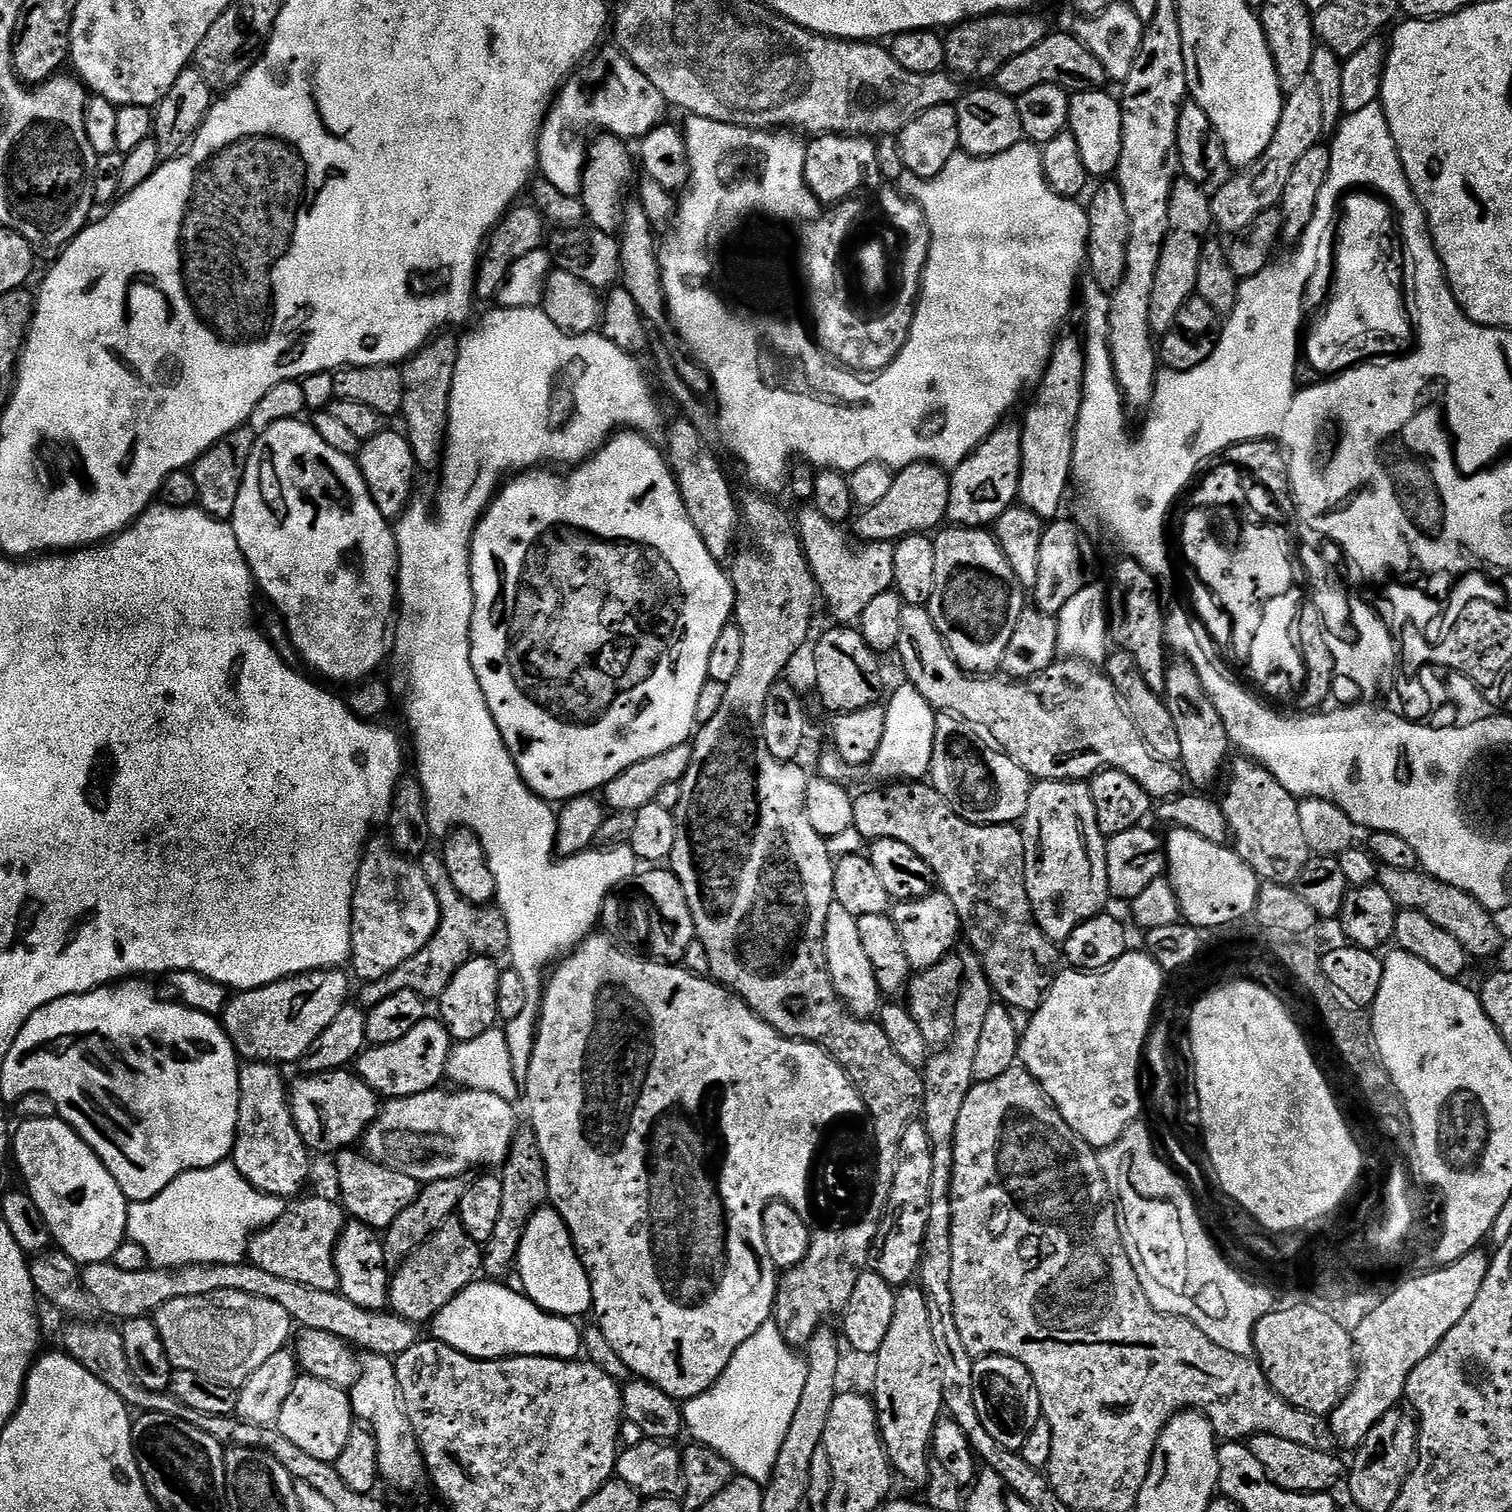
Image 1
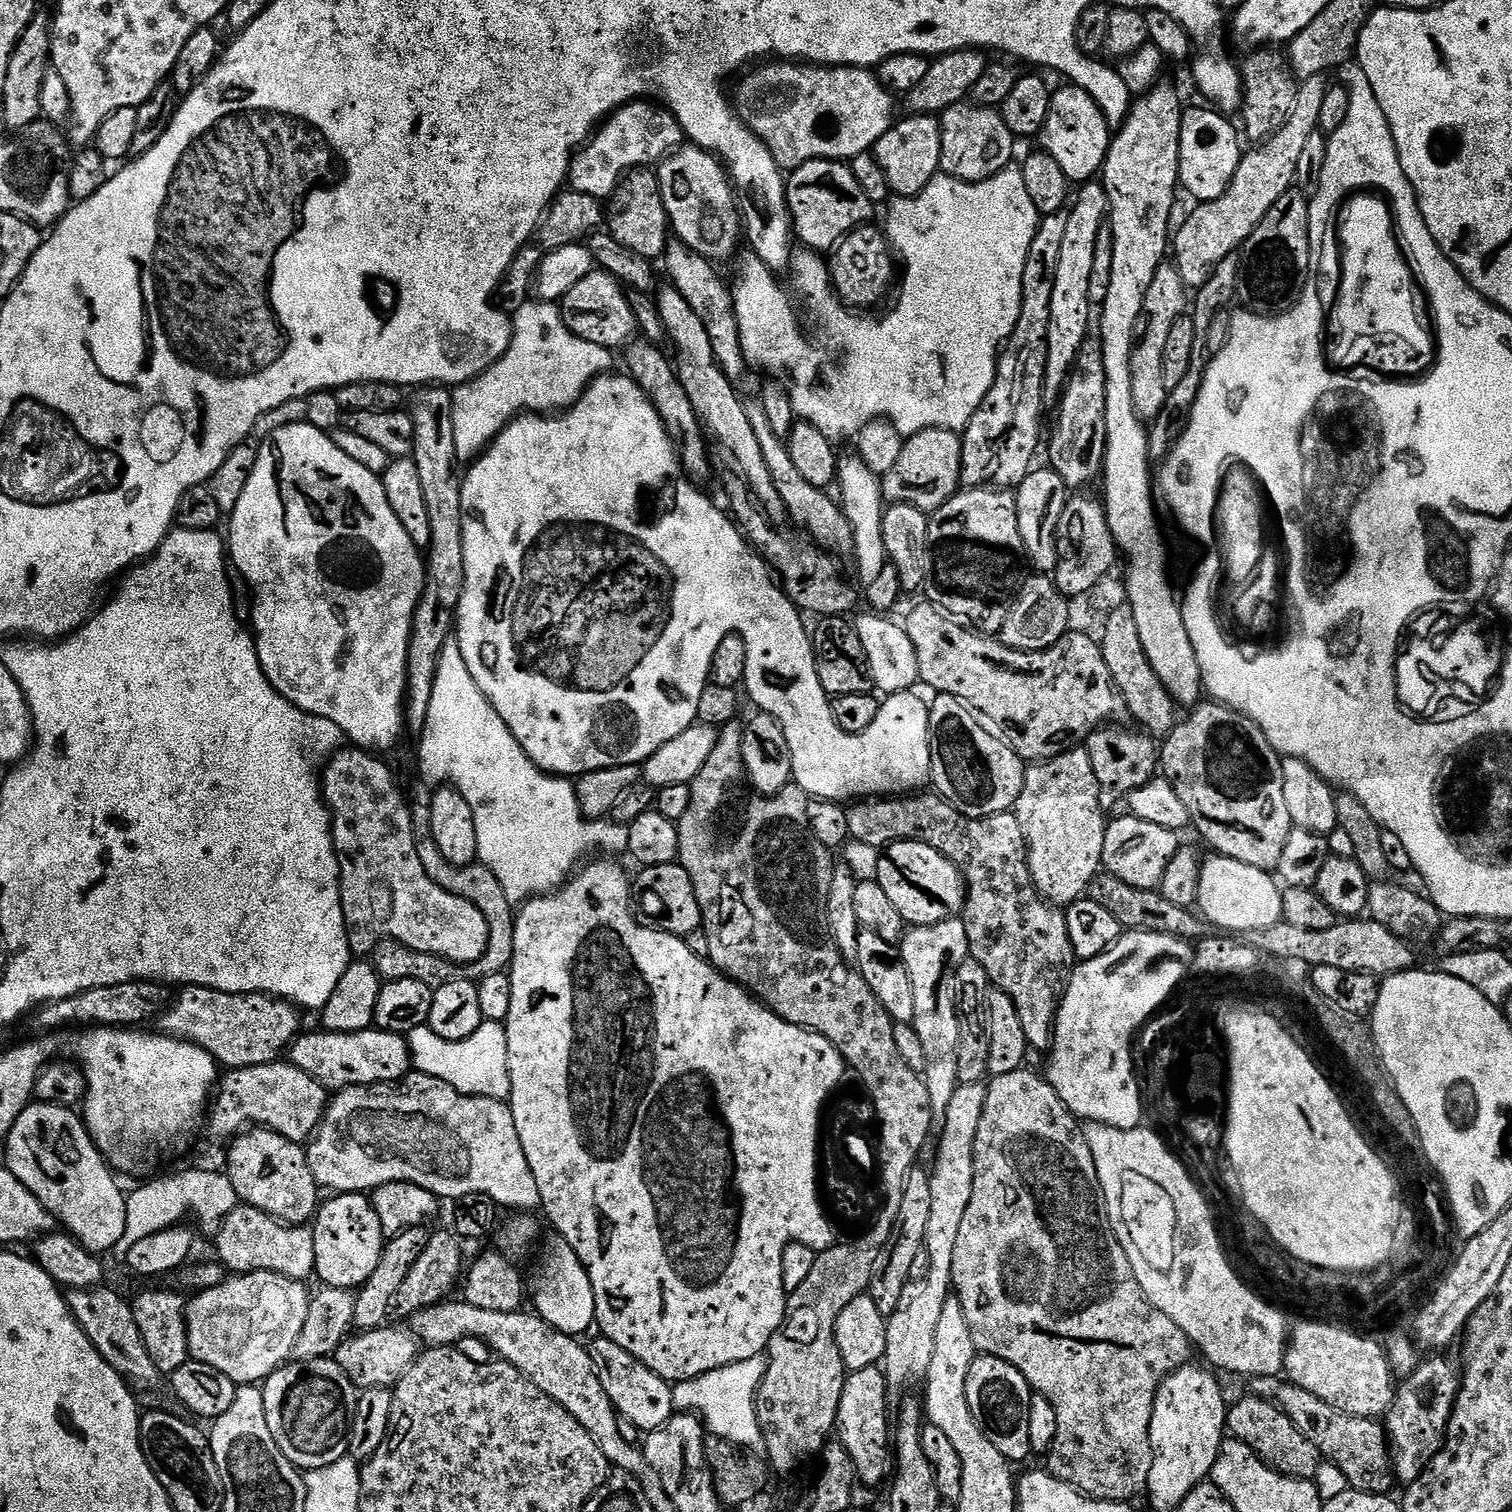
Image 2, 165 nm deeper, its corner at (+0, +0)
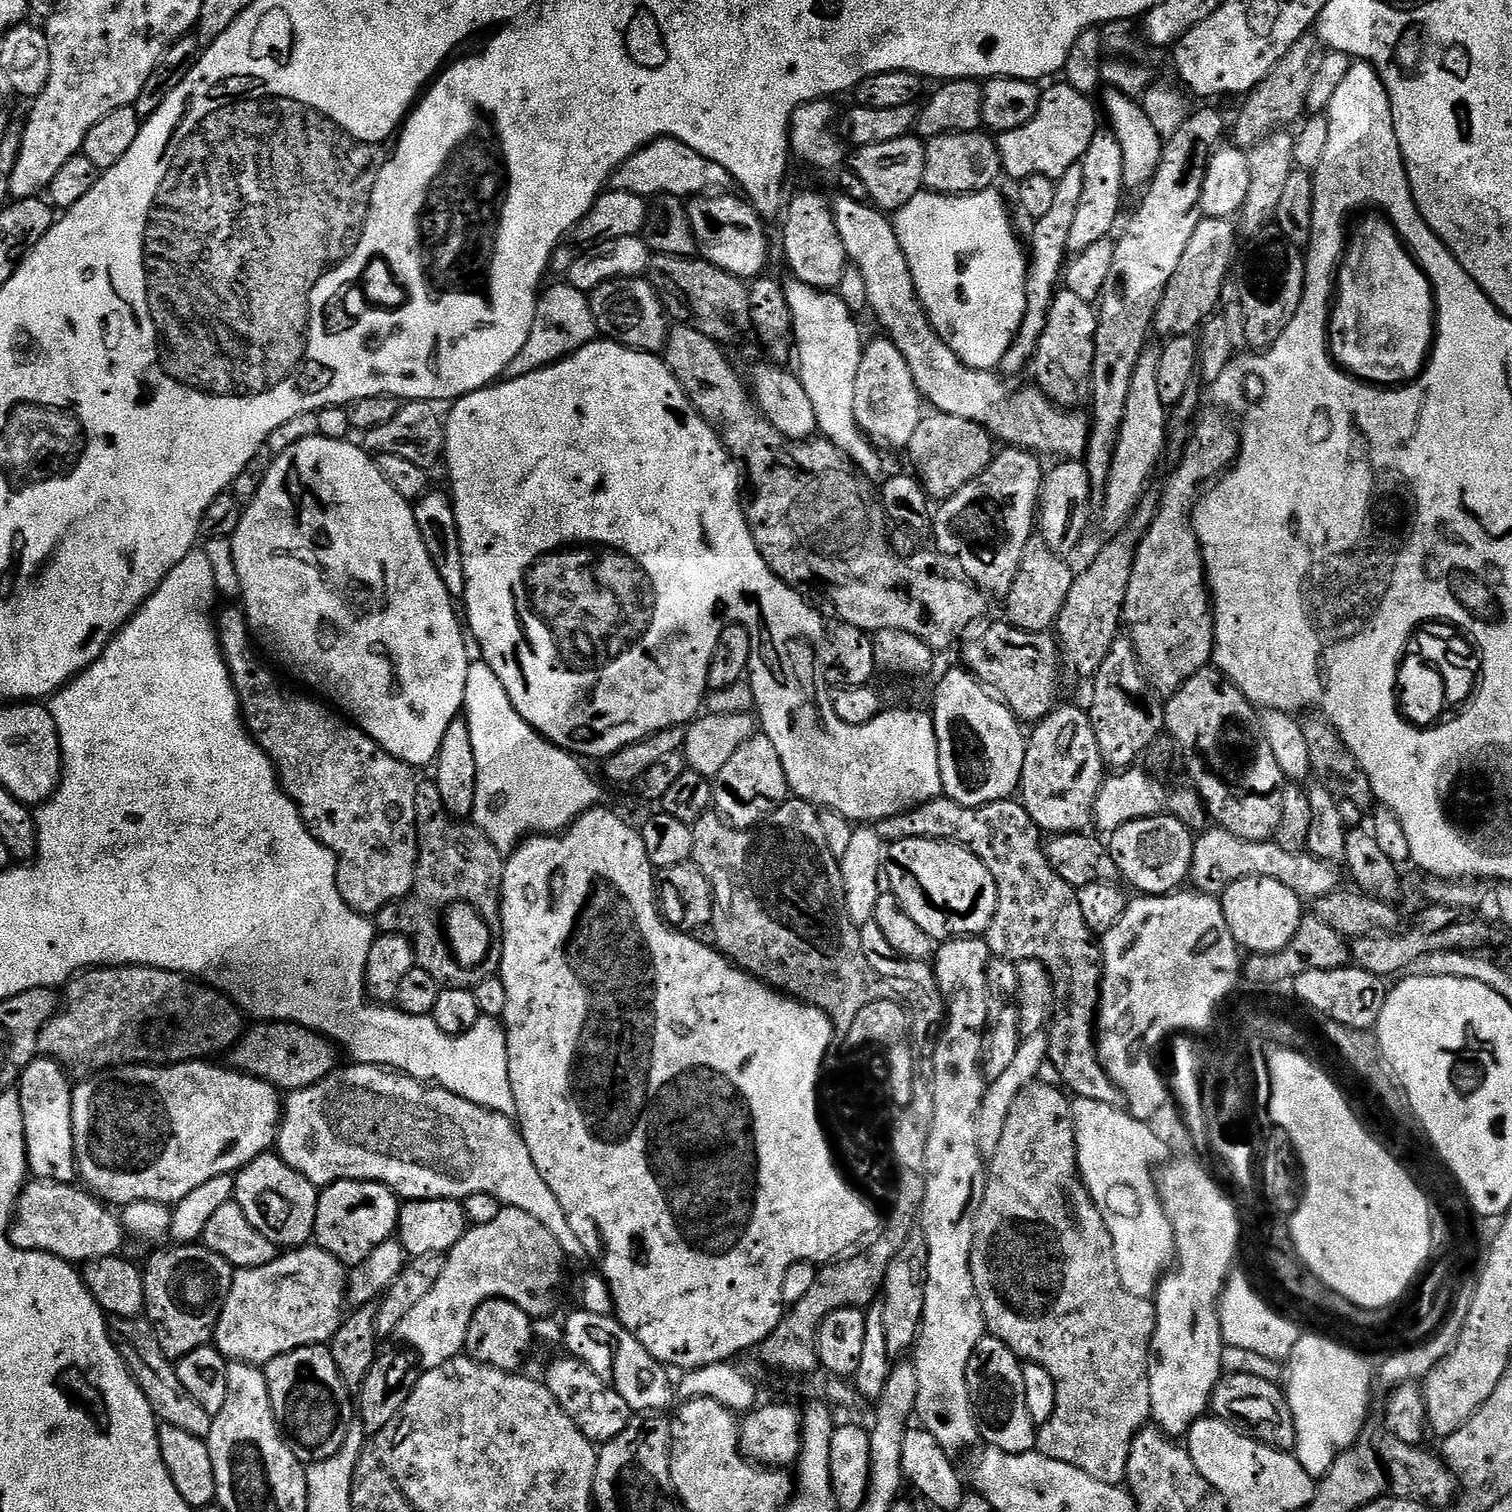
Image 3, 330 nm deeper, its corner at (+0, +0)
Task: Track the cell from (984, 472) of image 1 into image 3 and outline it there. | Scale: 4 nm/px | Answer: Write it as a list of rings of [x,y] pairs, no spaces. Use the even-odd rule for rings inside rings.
[[[1075,164],[1070,166],[1070,170],[1066,170],[1066,174],[1062,174],[1062,178],[1056,181],[1056,189],[1054,190],[1054,203],[1043,218],[1038,218],[1031,225],[1032,227],[1032,252],[1030,248],[1030,259],[1026,264],[1026,310],[1022,318],[1022,326],[1018,330],[1015,340],[1012,341],[1010,350],[1006,350],[1006,354],[1002,358],[999,371],[1004,372],[1020,372],[1029,367],[1032,356],[1036,352],[1038,346],[1038,338],[1042,338],[1042,330],[1046,328],[1046,318],[1050,314],[1050,306],[1058,291],[1058,285],[1061,283],[1062,277],[1066,271],[1066,261],[1069,259],[1068,243],[1070,242],[1070,230],[1072,229],[1074,218],[1078,214],[1078,201],[1082,199],[1082,166]]]

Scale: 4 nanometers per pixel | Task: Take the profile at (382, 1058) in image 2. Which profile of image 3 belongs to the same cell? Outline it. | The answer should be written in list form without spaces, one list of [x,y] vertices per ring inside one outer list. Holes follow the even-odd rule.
[[[260,1022],[257,1025],[257,1028],[249,1027],[239,1042],[230,1049],[230,1064],[236,1071],[265,1080],[267,1084],[273,1084],[277,1090],[288,1094],[314,1086],[336,1071],[337,1045],[322,1033],[300,1024]]]

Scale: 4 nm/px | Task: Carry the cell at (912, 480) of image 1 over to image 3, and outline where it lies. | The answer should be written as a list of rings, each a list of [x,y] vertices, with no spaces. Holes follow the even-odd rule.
[[[936,412],[932,416],[925,415],[921,419],[918,430],[914,430],[914,438],[910,438],[906,452],[912,455],[912,464],[915,475],[921,484],[924,485],[924,491],[928,493],[933,501],[943,502],[949,500],[962,486],[966,486],[974,478],[978,478],[990,466],[994,455],[993,437],[981,424],[970,422],[966,418],[954,418],[954,414],[945,412]]]

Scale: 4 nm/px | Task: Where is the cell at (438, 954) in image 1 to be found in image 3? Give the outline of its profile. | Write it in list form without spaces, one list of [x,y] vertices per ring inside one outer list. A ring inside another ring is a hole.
[[[421,779],[414,794],[416,807],[416,881],[412,895],[387,904],[377,912],[374,923],[380,932],[404,936],[412,943],[416,955],[416,967],[426,970],[444,988],[476,989],[483,980],[500,971],[502,947],[494,946],[487,958],[476,968],[464,968],[454,958],[442,927],[442,913],[457,902],[474,902],[490,930],[500,932],[500,887],[504,881],[505,857],[486,838],[475,823],[451,816],[442,806],[442,794],[438,794],[435,779]]]

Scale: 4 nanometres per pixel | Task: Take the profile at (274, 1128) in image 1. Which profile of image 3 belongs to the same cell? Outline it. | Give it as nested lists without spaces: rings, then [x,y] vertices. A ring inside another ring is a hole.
[[[275,1151],[264,1152],[254,1162],[241,1168],[234,1176],[236,1195],[234,1202],[242,1206],[246,1222],[258,1230],[280,1250],[295,1250],[313,1239],[316,1227],[314,1218],[318,1210],[320,1192],[298,1170],[294,1170]]]

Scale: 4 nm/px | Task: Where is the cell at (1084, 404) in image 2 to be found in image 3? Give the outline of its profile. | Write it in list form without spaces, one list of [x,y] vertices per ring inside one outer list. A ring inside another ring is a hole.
[[[1061,287],[1052,300],[1046,328],[1042,330],[1042,338],[1038,338],[1036,352],[1030,361],[1030,372],[1036,375],[1035,387],[1061,409],[1076,410],[1089,403],[1098,330],[1097,315],[1097,309],[1089,301],[1078,298],[1078,294],[1068,288]]]

